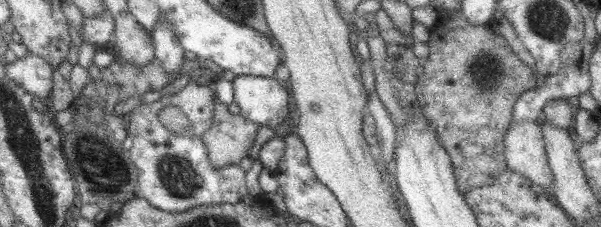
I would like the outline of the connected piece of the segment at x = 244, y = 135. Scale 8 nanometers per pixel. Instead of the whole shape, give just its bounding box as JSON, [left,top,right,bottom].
[202,95,260,168]

